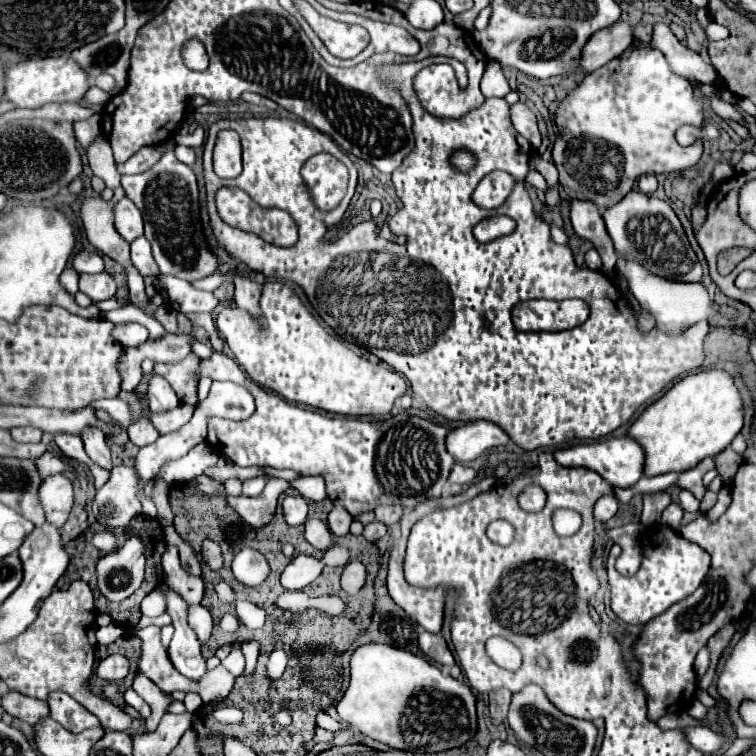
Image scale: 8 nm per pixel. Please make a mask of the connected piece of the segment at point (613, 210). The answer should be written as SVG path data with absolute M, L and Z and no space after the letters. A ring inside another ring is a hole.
M629 191L623 197L623 201L603 211L603 219L605 219L607 231L615 243L615 251L619 253L619 257L627 257L629 261L639 263L649 273L663 277L663 279L685 281L685 283L695 283L701 279L703 269L697 261L697 255L691 249L685 237L685 231L667 201L657 199L653 195L645 195L641 191ZM631 219L635 221L629 225Z

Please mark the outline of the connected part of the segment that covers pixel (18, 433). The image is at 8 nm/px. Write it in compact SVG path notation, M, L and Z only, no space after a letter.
M15 427L9 431L11 437L19 443L39 443L41 441L41 431L35 427Z

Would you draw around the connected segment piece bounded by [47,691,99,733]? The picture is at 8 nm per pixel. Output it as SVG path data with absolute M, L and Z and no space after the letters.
M63 691L49 693L47 703L49 703L51 719L55 719L57 723L61 723L65 729L73 733L99 725L99 719L93 713L89 713L83 705L79 705L79 701L75 701L71 695Z

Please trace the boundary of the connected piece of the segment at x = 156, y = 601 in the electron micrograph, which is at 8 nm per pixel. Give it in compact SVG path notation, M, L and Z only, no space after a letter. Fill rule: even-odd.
M151 591L145 599L143 599L143 612L142 615L149 616L149 617L157 617L160 615L163 615L164 612L166 612L166 604L165 603L165 597L161 595L161 591ZM155 606L163 606L164 609L155 609Z

